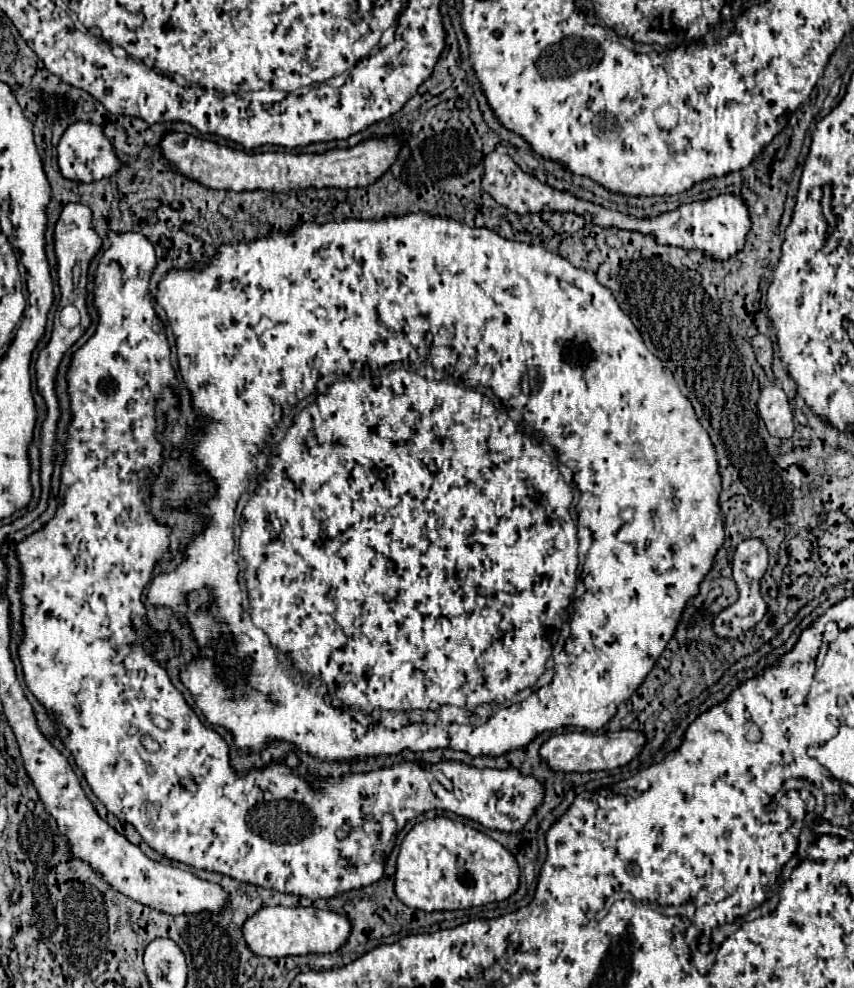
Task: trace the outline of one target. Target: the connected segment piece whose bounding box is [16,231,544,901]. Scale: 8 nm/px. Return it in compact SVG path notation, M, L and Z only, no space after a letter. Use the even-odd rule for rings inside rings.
M108 231L108 239L112 245L102 253L94 275L98 327L72 355L72 363L66 371L72 421L66 429L66 459L60 475L62 503L58 505L56 515L40 531L16 543L16 557L24 579L20 589L24 637L18 647L24 681L34 697L46 707L48 715L56 715L54 721L66 727L68 735L64 745L72 753L94 795L120 821L134 825L144 843L166 859L180 861L194 869L216 871L234 877L236 881L274 889L278 893L306 897L310 901L330 899L338 893L366 887L376 883L384 873L384 865L376 859L380 825L364 821L360 807L362 795L376 801L376 819L384 813L394 813L398 825L404 825L424 811L442 809L474 819L488 829L520 831L542 803L544 787L534 777L524 777L516 769L476 769L458 761L440 761L426 769L414 761L402 759L398 765L368 773L308 781L304 779L306 767L302 761L296 753L288 753L284 761L262 769L250 769L250 773L238 773L230 765L228 743L214 729L200 723L198 715L190 709L184 695L172 685L164 671L164 659L146 651L128 651L138 639L132 621L138 615L146 615L142 593L150 581L150 573L158 563L172 559L172 529L160 525L152 517L146 505L148 495L144 495L142 479L148 469L152 473L162 467L164 447L156 439L156 403L158 399L164 399L172 407L178 407L180 401L174 393L178 379L170 365L170 345L150 301L150 275L156 267L154 247L142 233L132 231ZM152 715L168 719L170 729L164 731L156 727ZM140 737L152 737L160 749L148 753L142 747ZM436 773L444 773L452 781L452 791L436 779ZM184 777L194 781L196 793L188 793L180 787ZM344 821L350 823L352 833L338 839L334 827L342 827ZM340 857L348 857L356 865L342 867L338 865Z

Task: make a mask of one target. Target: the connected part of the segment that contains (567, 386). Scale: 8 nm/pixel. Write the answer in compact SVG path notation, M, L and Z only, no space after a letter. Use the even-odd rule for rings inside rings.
M410 213L410 215L404 215L404 217L388 217L388 219L382 219L382 221L356 221L356 219L348 219L348 221L342 221L342 223L334 223L334 221L330 221L330 223L326 223L326 225L318 225L318 223L302 223L302 225L300 225L296 231L292 231L292 233L270 233L268 237L258 239L258 241L252 241L252 243L222 245L220 251L214 253L214 257L210 259L210 265L208 265L206 269L172 269L172 271L168 271L168 275L166 275L166 277L160 281L160 285L158 285L158 303L164 307L164 311L166 311L166 315L168 315L168 319L170 319L170 327L172 327L172 331L174 331L174 335L176 335L176 349L178 349L180 371L182 371L182 379L184 379L184 383L188 385L188 389L190 389L190 393L192 393L192 403L194 403L194 407L196 407L202 415L206 415L206 417L210 419L206 433L202 433L202 435L194 435L194 437L192 437L192 439L194 439L194 459L196 459L194 469L198 469L198 471L208 471L208 473L210 473L210 477L212 477L212 479L216 481L216 485L218 485L218 497L212 499L212 501L208 501L208 503L204 505L204 509L202 509L202 515L208 517L208 527L206 527L206 531L204 531L202 535L196 535L196 537L194 537L190 549L186 551L186 559L184 559L184 563L182 563L176 571L172 571L172 573L162 573L162 575L158 575L158 577L150 583L148 599L150 599L152 605L166 605L166 607L170 607L176 615L188 619L188 623L190 623L190 627L192 627L192 631L194 631L194 637L196 637L196 641L198 641L198 645L200 645L200 655L202 655L202 659L190 663L188 669L182 671L182 675L180 675L180 677L182 677L182 683L184 683L184 685L196 695L196 703L198 703L198 707L202 709L202 713L206 715L206 719L208 719L212 725L224 725L226 729L232 731L232 735L234 735L234 739L236 739L236 745L238 745L240 749L258 751L258 749L262 749L262 747L264 747L266 743L270 743L270 741L280 741L280 739L284 739L284 741L292 741L292 743L296 743L302 751L306 751L306 753L310 753L310 755L316 755L316 757L320 757L320 759L328 759L328 761L344 761L344 759L354 759L354 757L356 757L356 759L364 759L364 757L372 757L372 755L396 755L396 753L400 753L402 749L410 749L410 751L426 751L426 749L438 749L438 747L450 747L450 749L466 751L466 753L470 753L470 755L494 755L494 757L498 757L498 755L504 755L504 753L508 753L508 751L512 751L512 749L518 749L518 747L528 745L538 733L542 733L542 731L546 731L546 729L558 729L558 727L574 725L574 727L582 727L582 729L596 731L596 729L600 729L602 725L606 725L606 723L612 719L612 715L616 713L618 705L620 705L622 701L626 701L626 699L628 699L628 697L640 687L640 683L646 679L648 671L654 667L654 663L656 663L658 657L662 655L666 643L670 641L670 635L674 635L676 625L678 625L678 621L680 621L680 613L682 613L682 609L686 607L686 601L698 593L698 587L700 587L704 575L706 575L706 573L710 571L710 567L712 567L712 559L714 559L716 551L718 551L720 545L724 543L724 515L722 515L720 505L718 505L718 497L720 497L720 475L718 475L716 451L714 451L714 447L712 447L712 443L710 443L710 437L708 437L706 429L700 425L700 421L698 421L698 417L696 417L696 413L694 413L690 401L680 393L678 385L674 383L670 371L662 365L662 361L656 359L656 357L646 349L646 345L644 345L644 341L642 341L642 337L640 337L640 333L634 329L630 317L628 317L626 313L622 313L622 309L618 307L618 303L616 303L616 299L612 297L612 293L610 293L606 287L602 287L602 285L596 281L596 277L594 277L592 273L588 273L588 271L584 271L584 269L576 269L568 259L564 259L564 257L560 257L558 253L552 253L552 251L548 251L548 249L544 249L544 247L540 247L540 245L526 245L526 243L510 241L510 239L504 239L504 237L500 237L500 235L496 235L494 231L488 231L488 229L484 229L484 227L482 227L482 229L470 229L468 225L462 225L462 223L458 223L458 221L454 221L454 219L448 219L448 217L432 217L432 215L426 215L426 213ZM260 317L268 317L268 319L272 319L276 325L274 325L272 329L264 331L264 333L258 337L258 335L254 333L252 327L260 321ZM328 373L336 373L338 377L344 377L344 379L338 379L334 385L330 385L326 393L316 393L314 401L312 401L310 405L306 405L306 407L294 417L294 423L292 423L292 427L286 431L284 441L278 443L278 447L274 449L276 459L272 459L272 455L270 455L270 459L268 459L268 471L262 475L260 485L258 485L256 491L252 493L252 497L250 497L250 501L248 501L248 505L246 505L246 509L244 509L244 513L242 513L240 555L248 561L248 569L244 571L244 575L246 575L246 579L248 579L248 599L250 599L252 621L254 621L254 623L250 623L250 607L246 607L246 591L244 591L242 585L240 585L240 583L242 583L242 581L240 581L242 571L240 571L238 561L236 561L236 507L238 507L240 499L248 495L248 491L250 491L250 483L258 477L256 461L258 461L258 455L260 455L260 453L272 443L274 429L276 429L276 425L278 425L276 421L280 421L284 415L290 415L290 413L292 413L292 411L294 411L294 409L296 409L306 397L310 397L312 391L316 389L316 381L318 381L320 377L328 375ZM480 387L490 387L490 389L494 391L494 395L500 399L500 403L502 403L504 409L512 409L512 407L514 407L516 411L520 411L520 413L522 413L521 424L524 425L524 429L526 429L528 433L526 433L520 425L516 425L516 423L506 415L504 409L498 409L498 407L496 407L496 405L494 405L484 393L480 393L480 391L478 391ZM540 433L542 433L542 439L544 439L546 443L550 443L550 445L556 449L556 453L558 453L558 461L564 463L564 465L568 465L568 467L572 469L572 479L574 479L576 489L578 489L578 493L580 493L580 501L578 501L578 507L576 507L576 511L578 511L578 521L582 521L584 525L588 525L588 528L578 528L578 539L576 539L576 523L574 523L572 517L570 517L570 501L572 501L570 485L564 483L564 479L562 479L562 475L560 475L560 471L558 471L558 465L556 465L556 463L554 463L554 461L542 451L542 447L540 447L540 443L538 443L538 439L536 439L536 437L540 437ZM626 507L632 507L632 509L634 509L634 519L632 519L630 523L628 523L628 521L622 521L620 515L618 515L618 513L626 513ZM626 523L628 523L630 527L634 527L634 539L630 537L628 543L626 543L626 539L618 539L618 531L620 531ZM578 558L579 568L582 568L580 573L582 573L582 583L584 583L584 587L586 587L586 593L574 601L574 609L572 609L572 613L570 613L570 637L568 637L566 647L562 649L562 653L554 657L554 675L552 675L550 685L536 689L528 699L524 699L524 701L520 701L520 703L514 703L514 705L510 705L510 707L500 707L500 709L496 711L496 715L490 717L490 719L488 719L484 725L480 725L480 727L458 725L458 723L444 725L442 721L436 721L434 725L430 725L430 723L426 723L426 721L420 721L420 723L410 723L410 725L406 725L406 727L402 727L402 729L392 731L392 729L386 729L386 727L382 727L382 725L378 725L378 723L366 723L366 725L362 725L362 723L358 723L358 721L354 719L354 709L362 709L364 713L370 713L370 711L374 711L374 709L412 711L412 709L438 709L438 707L444 705L444 703L458 705L458 707L464 707L464 709L474 709L478 703L490 703L490 701L504 703L504 701L512 699L518 691L522 691L522 689L526 689L526 687L532 687L532 685L536 683L536 679L544 673L544 663L546 663L546 659L550 657L552 641L556 639L556 635L560 633L562 623L566 621L566 607L568 607L568 603L570 603L570 595L574 593L574 587L576 587L576 581L578 581ZM202 585L208 585L208 587L214 589L216 603L214 603L214 607L212 607L210 611L206 609L206 611L196 611L196 613L192 613L192 611L188 611L188 607L184 605L184 593L188 593L188 591L192 591L192 589L200 589ZM258 627L266 631L266 635L270 637L272 645L278 647L282 653L286 653L302 673L310 673L310 675L316 675L318 679L322 679L322 683L326 683L330 689L336 689L336 697L338 697L344 705L350 705L350 707L344 707L344 709L330 707L330 697L326 695L326 685L322 685L316 677L306 679L296 667L290 667L290 661L284 659L284 657L280 657L278 651L274 651L274 647L270 647L270 643L266 643L266 635L262 635L262 631L258 631ZM222 633L232 635L232 639L234 639L234 641L232 641L232 649L234 649L234 653L236 653L238 657L246 657L246 655L250 655L250 657L254 659L254 663L252 663L252 667L250 667L248 685L240 685L240 677L236 677L234 681L228 681L228 679L220 673L220 669L218 669L218 665L216 665L216 661L214 661L214 651L212 651L210 643L212 643L214 639L218 639ZM230 685L236 685L238 689L232 691Z

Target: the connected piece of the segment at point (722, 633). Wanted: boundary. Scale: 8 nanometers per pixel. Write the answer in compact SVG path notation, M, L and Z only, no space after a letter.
M746 539L736 547L736 551L732 555L732 578L737 584L740 597L734 605L726 607L724 611L720 611L718 615L712 617L712 627L718 637L734 639L740 633L746 633L750 627L754 627L764 617L766 603L760 595L760 579L766 573L766 567L768 567L768 551L760 539Z

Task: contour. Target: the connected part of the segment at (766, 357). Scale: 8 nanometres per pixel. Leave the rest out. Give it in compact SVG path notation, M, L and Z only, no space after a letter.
M756 335L752 339L752 347L754 347L756 359L764 367L768 379L774 381L774 373L772 373L772 341L766 335Z

